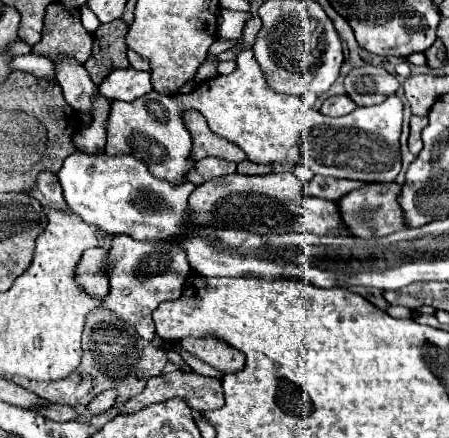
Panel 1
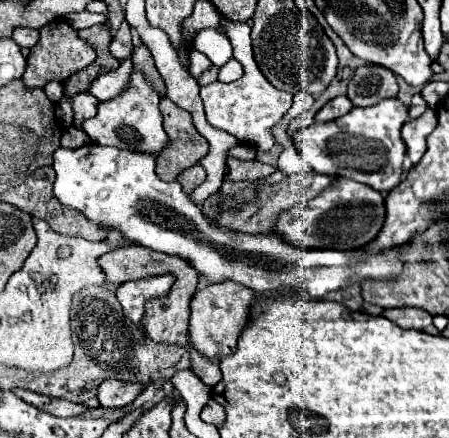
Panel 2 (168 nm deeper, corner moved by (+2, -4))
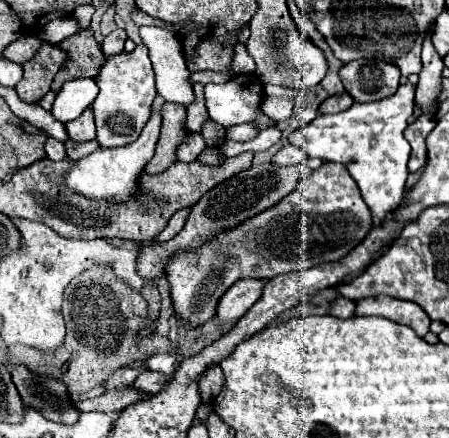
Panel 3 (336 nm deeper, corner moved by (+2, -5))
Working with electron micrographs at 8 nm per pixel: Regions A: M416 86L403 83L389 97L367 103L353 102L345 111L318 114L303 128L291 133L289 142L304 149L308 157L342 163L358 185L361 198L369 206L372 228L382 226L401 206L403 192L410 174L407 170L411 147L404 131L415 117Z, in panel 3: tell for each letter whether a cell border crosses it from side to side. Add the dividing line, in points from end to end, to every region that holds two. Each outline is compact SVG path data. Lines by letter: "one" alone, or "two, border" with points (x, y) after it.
A: one

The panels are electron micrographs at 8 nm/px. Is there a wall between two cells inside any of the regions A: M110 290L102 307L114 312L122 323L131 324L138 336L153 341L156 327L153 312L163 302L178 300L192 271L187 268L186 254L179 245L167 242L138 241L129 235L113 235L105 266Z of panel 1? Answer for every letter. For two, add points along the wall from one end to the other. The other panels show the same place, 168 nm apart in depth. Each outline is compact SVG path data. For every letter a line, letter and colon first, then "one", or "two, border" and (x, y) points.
A: one

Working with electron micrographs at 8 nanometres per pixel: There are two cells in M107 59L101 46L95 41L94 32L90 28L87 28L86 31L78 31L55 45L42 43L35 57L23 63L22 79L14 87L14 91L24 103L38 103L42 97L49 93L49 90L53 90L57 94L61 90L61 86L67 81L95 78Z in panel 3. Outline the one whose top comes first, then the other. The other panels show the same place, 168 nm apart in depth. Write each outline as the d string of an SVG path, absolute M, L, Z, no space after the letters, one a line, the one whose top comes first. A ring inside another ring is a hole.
M87 28L56 43L67 53L67 59L53 78L50 90L58 93L67 81L80 78L95 78L108 58L94 38L94 32Z
M42 43L35 57L23 63L22 79L14 87L21 101L35 104L49 93L53 78L66 59L67 53L57 44Z

